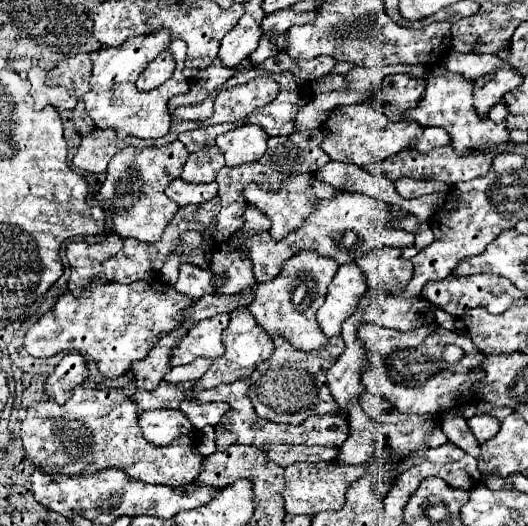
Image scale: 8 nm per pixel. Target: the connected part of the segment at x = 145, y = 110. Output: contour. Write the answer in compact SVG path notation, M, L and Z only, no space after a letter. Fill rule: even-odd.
M164 28L152 34L130 36L122 46L116 46L116 48L102 46L98 52L92 54L92 62L94 62L94 70L90 78L90 92L84 94L84 104L96 128L102 128L102 130L112 128L116 136L120 138L126 138L126 136L162 138L164 134L168 134L168 128L170 128L168 100L176 94L188 92L188 82L182 76L182 68L186 62L186 42L182 38L172 38L172 34ZM166 48L172 52L176 60L174 76L150 92L140 92L136 88L136 80L140 72L146 68L148 62L152 62Z

